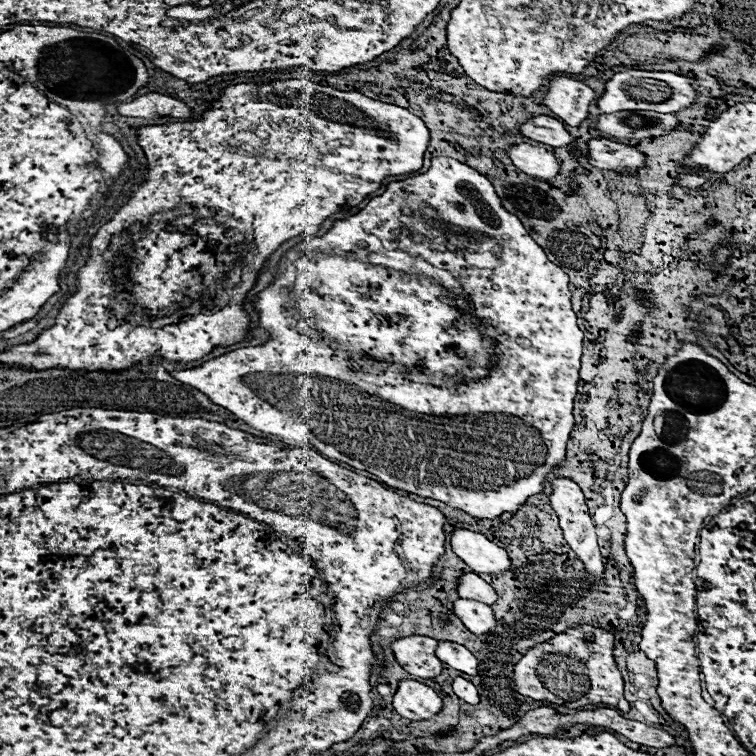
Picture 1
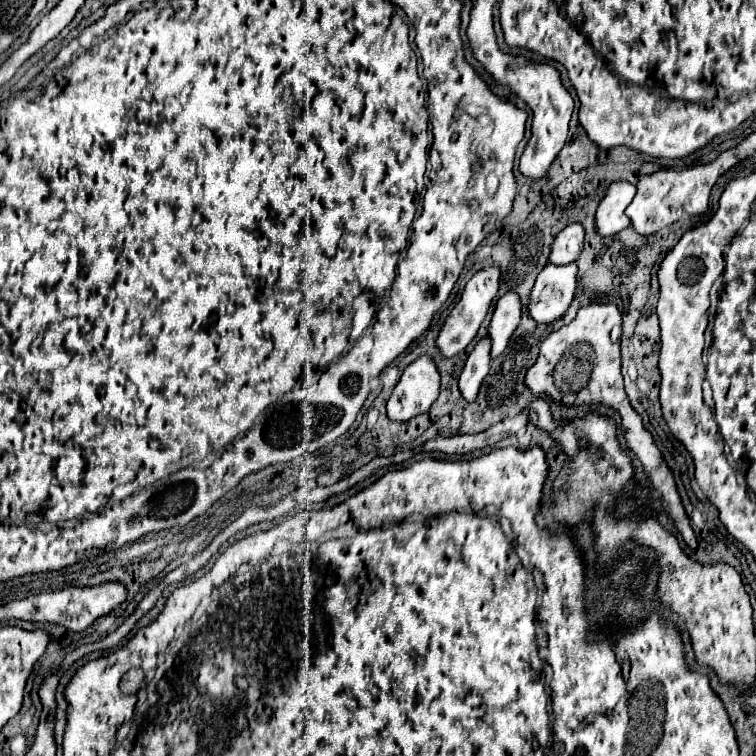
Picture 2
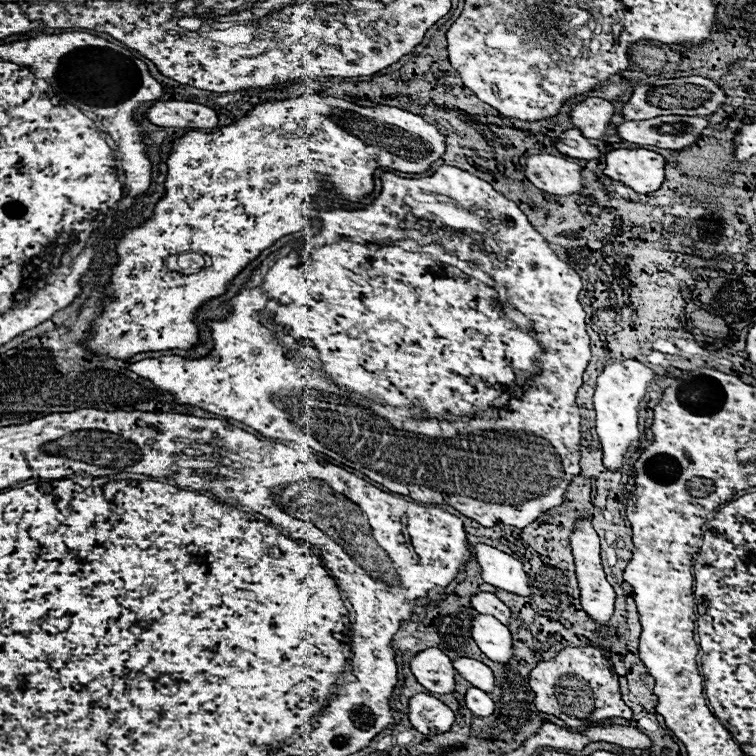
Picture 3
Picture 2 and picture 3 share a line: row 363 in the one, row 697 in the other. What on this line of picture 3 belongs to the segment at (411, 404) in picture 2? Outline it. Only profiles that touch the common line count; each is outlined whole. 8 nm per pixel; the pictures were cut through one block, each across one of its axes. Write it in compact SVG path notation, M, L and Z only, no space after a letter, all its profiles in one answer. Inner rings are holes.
M416 694L410 698L408 718L412 726L426 736L444 734L454 724L454 712L430 694Z

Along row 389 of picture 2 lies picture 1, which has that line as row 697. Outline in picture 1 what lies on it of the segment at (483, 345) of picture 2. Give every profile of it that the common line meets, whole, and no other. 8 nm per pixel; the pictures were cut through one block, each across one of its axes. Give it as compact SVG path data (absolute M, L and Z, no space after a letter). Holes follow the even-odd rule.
M456 678L456 680L454 680L454 684L452 684L452 688L454 688L456 696L458 696L460 700L464 700L466 704L476 706L476 704L480 702L478 690L476 690L476 686L474 686L472 682L468 682L468 680L464 680L464 678Z

